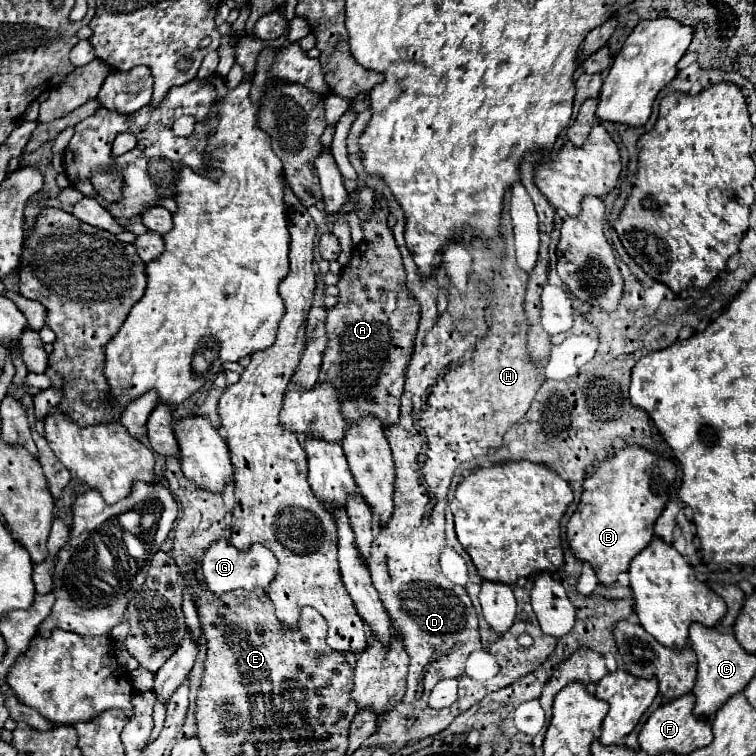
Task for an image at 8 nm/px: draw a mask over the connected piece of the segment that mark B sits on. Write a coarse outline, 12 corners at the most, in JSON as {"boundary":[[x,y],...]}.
{"boundary":[[625,446],[583,482],[571,552],[603,586],[653,540],[667,458]]}

